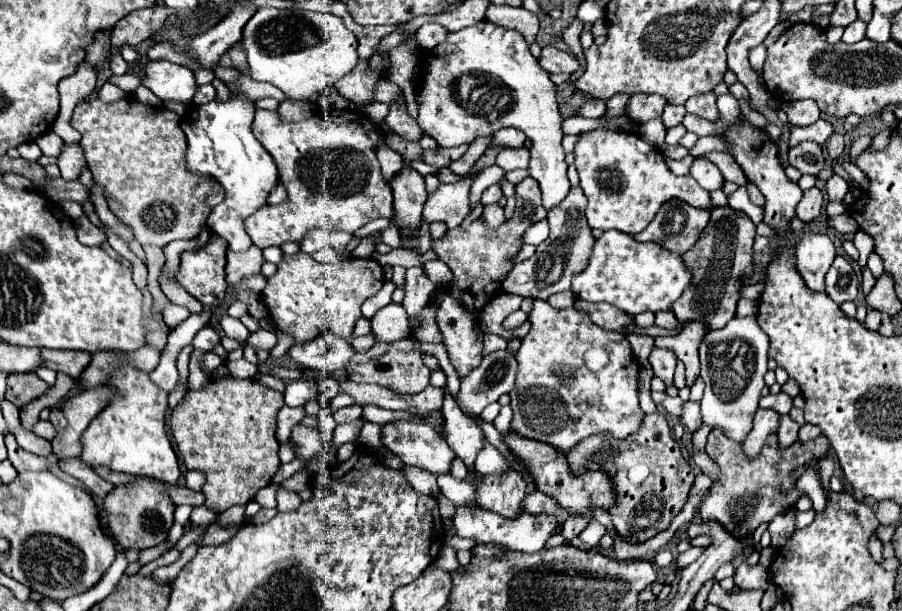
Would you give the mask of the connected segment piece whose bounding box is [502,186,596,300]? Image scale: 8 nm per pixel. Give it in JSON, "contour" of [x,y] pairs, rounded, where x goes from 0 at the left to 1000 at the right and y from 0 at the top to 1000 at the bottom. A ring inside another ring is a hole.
{"contour":[[[643,304],[632,308],[632,314],[623,327],[623,334],[608,344],[610,386],[601,399],[594,403],[594,412],[585,426],[572,432],[563,445],[561,458],[557,462],[557,478],[605,491],[608,484],[612,484],[616,478],[632,475],[634,452],[639,445],[643,445],[645,439],[650,439],[654,412],[661,396],[656,386],[656,373],[650,367],[647,344],[650,344],[650,321],[647,321],[645,308]]]}

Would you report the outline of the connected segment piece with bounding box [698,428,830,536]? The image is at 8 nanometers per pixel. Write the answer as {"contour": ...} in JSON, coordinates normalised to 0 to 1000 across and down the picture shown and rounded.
{"contour":[[[792,700],[785,714],[783,743],[798,759],[800,776],[798,776],[798,786],[789,792],[785,812],[776,825],[778,831],[774,835],[774,841],[778,841],[778,851],[796,851],[814,877],[834,874],[845,854],[854,854],[860,841],[880,828],[882,818],[889,812],[887,805],[880,802],[882,786],[876,782],[876,769],[880,769],[887,759],[894,759],[900,750],[907,750],[907,753],[914,750],[918,743],[918,733],[920,727],[914,710],[891,727],[880,723],[871,736],[863,736],[860,714],[854,714],[843,746],[831,753],[825,746],[818,723],[812,723],[796,700]]]}

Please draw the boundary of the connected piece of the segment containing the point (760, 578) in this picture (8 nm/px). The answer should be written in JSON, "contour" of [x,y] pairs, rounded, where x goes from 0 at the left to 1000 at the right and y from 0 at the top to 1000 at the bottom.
{"contour":[[[820,920],[820,926],[816,930],[816,939],[814,939],[814,953],[816,959],[825,962],[825,966],[831,966],[831,962],[843,962],[843,966],[849,966],[854,959],[854,949],[851,949],[851,930],[847,930],[845,923],[829,923],[829,920]]]}

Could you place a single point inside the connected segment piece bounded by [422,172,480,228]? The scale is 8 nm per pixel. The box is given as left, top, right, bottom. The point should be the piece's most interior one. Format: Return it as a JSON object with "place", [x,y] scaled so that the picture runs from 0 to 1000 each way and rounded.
{"place":[498,332]}

